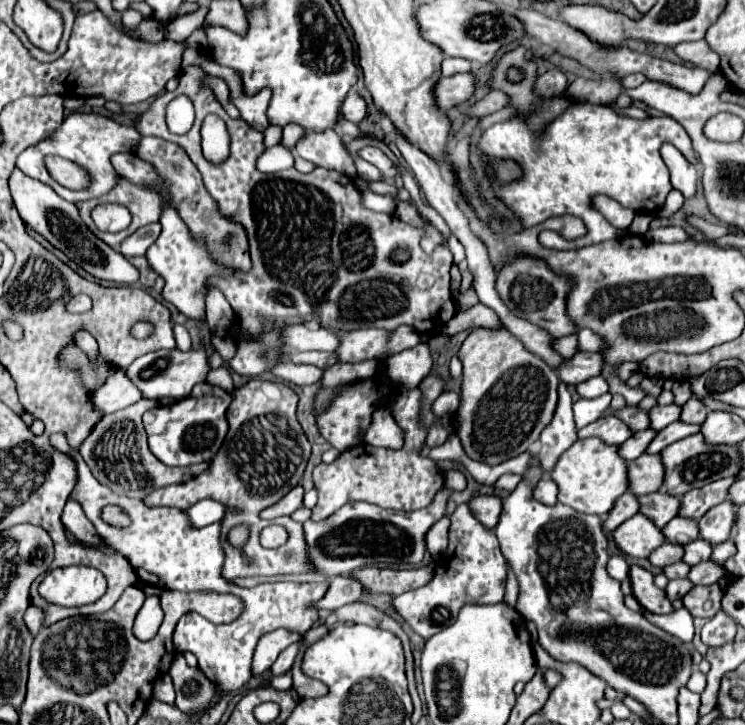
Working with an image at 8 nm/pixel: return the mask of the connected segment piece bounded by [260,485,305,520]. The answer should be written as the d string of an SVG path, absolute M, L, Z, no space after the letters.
M301 485L294 487L294 490L284 496L280 502L262 510L260 517L272 520L272 518L278 518L278 516L290 516L296 508L303 506L304 493L304 488Z

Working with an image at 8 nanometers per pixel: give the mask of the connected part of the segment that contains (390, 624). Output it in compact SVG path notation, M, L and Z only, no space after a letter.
M352 602L352 604L346 604L342 608L338 608L336 612L332 612L326 620L328 624L336 624L336 622L354 622L354 624L366 624L366 626L374 626L374 628L382 628L382 630L388 630L388 632L394 632L400 640L402 640L402 646L404 646L404 654L406 650L410 648L410 642L408 642L408 636L406 632L400 628L400 624L386 616L384 612L376 610L374 606L368 606L368 604L362 604L362 602Z

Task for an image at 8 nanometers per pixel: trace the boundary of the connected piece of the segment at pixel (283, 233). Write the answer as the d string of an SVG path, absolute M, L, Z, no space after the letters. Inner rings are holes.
M182 66L180 82L174 92L166 92L158 96L146 112L136 116L134 126L141 136L156 136L164 140L170 140L182 146L190 160L198 166L198 170L204 176L204 186L210 192L210 196L216 200L218 210L228 220L234 220L246 228L248 244L250 244L250 258L252 268L250 272L242 272L236 268L226 268L222 264L216 264L212 256L206 250L206 244L202 240L196 240L186 224L176 218L176 214L162 214L160 224L162 232L158 240L148 248L146 260L150 268L156 274L162 274L166 280L166 286L162 290L162 298L172 302L182 314L190 318L202 318L204 316L204 298L208 284L218 286L224 296L228 298L234 314L238 316L238 322L244 330L252 330L260 336L260 342L238 342L238 352L230 362L230 368L242 376L256 376L264 370L268 372L276 362L282 362L282 344L278 340L278 330L284 324L316 324L322 328L334 328L334 330L360 330L360 328L396 328L400 324L408 324L420 334L428 334L444 326L454 314L454 300L450 292L450 268L452 268L452 254L446 246L438 246L430 256L422 252L420 240L424 236L422 228L414 228L402 220L398 220L394 214L380 214L368 210L368 224L366 224L366 210L360 210L364 216L356 222L348 222L344 216L344 206L340 200L358 200L358 188L354 186L354 180L348 176L342 176L338 172L328 172L322 168L314 168L310 174L302 174L298 170L282 170L272 174L262 174L256 170L256 160L264 152L262 144L262 132L248 126L244 120L234 120L226 114L226 110L216 100L212 88L204 86L206 72L200 66ZM176 96L188 96L196 108L196 120L188 134L176 136L170 134L166 122L164 122L164 110L166 104ZM208 114L216 114L226 122L226 128L230 132L230 156L222 164L210 164L202 156L200 148L200 126L202 120ZM250 320L256 320L258 328L250 326Z

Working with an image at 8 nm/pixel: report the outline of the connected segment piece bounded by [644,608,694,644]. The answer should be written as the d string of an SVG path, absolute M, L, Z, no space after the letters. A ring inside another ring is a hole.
M680 608L680 610L674 610L674 612L668 612L666 616L662 614L652 614L652 612L644 612L644 616L656 624L658 628L666 630L668 634L672 636L678 636L682 642L692 642L694 638L694 624L692 624L692 616L686 608Z

